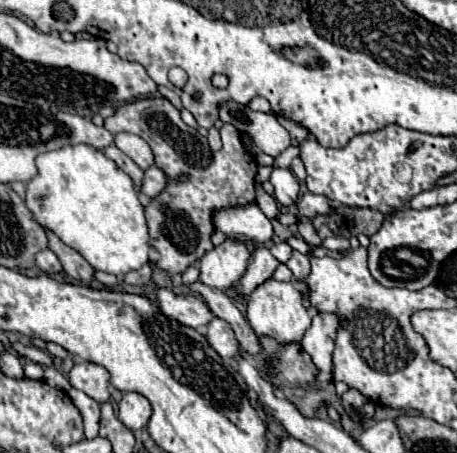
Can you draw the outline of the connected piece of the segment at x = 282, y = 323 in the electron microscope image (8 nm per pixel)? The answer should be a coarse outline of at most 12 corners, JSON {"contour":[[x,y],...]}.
{"contour":[[274,279],[248,297],[256,335],[300,343],[310,327],[302,293]]}

